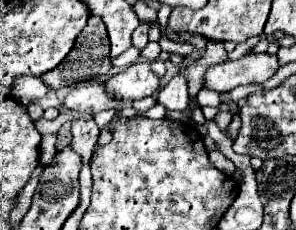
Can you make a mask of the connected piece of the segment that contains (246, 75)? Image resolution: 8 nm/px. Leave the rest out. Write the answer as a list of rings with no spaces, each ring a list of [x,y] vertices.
[[[248,53],[236,61],[224,61],[212,65],[204,77],[204,87],[218,93],[226,93],[238,85],[264,83],[280,67],[278,55],[268,53]]]

